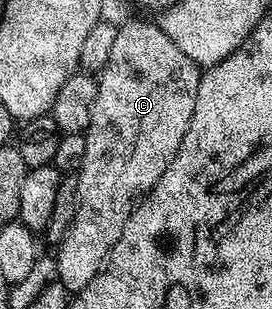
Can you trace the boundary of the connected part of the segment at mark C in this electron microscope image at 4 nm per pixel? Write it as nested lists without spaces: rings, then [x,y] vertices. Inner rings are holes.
[[[131,20],[117,25],[114,49],[106,68],[100,71],[96,84],[96,100],[90,112],[90,124],[84,134],[86,160],[79,168],[79,205],[72,222],[59,239],[60,251],[55,251],[56,278],[68,292],[79,292],[98,276],[108,254],[114,248],[126,220],[136,210],[136,204],[158,184],[158,176],[170,168],[186,128],[190,128],[190,116],[194,116],[194,96],[198,96],[198,84],[202,73],[197,66],[155,21]]]

